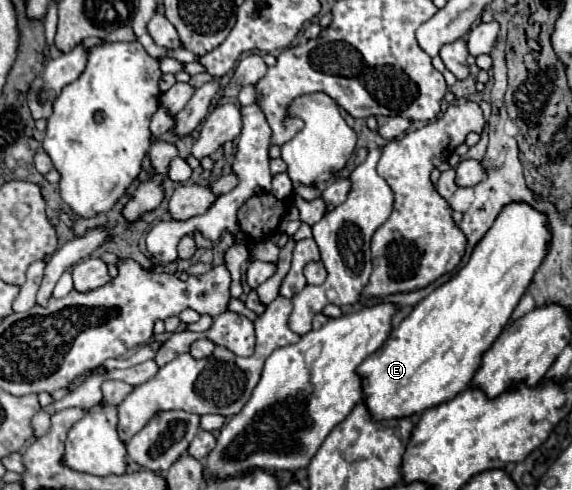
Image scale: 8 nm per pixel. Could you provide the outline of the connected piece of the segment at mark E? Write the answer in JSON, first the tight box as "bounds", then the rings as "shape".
{"bounds":[358,202,550,420],"shape":[[[510,202],[500,210],[494,226],[490,226],[490,230],[482,236],[482,242],[474,246],[468,264],[416,304],[400,326],[394,328],[398,330],[398,338],[388,338],[360,364],[358,374],[364,378],[364,398],[374,420],[416,416],[440,402],[454,398],[470,386],[482,364],[482,356],[500,336],[520,298],[528,290],[534,272],[540,268],[546,256],[550,240],[550,220],[544,212],[526,202]]]}

